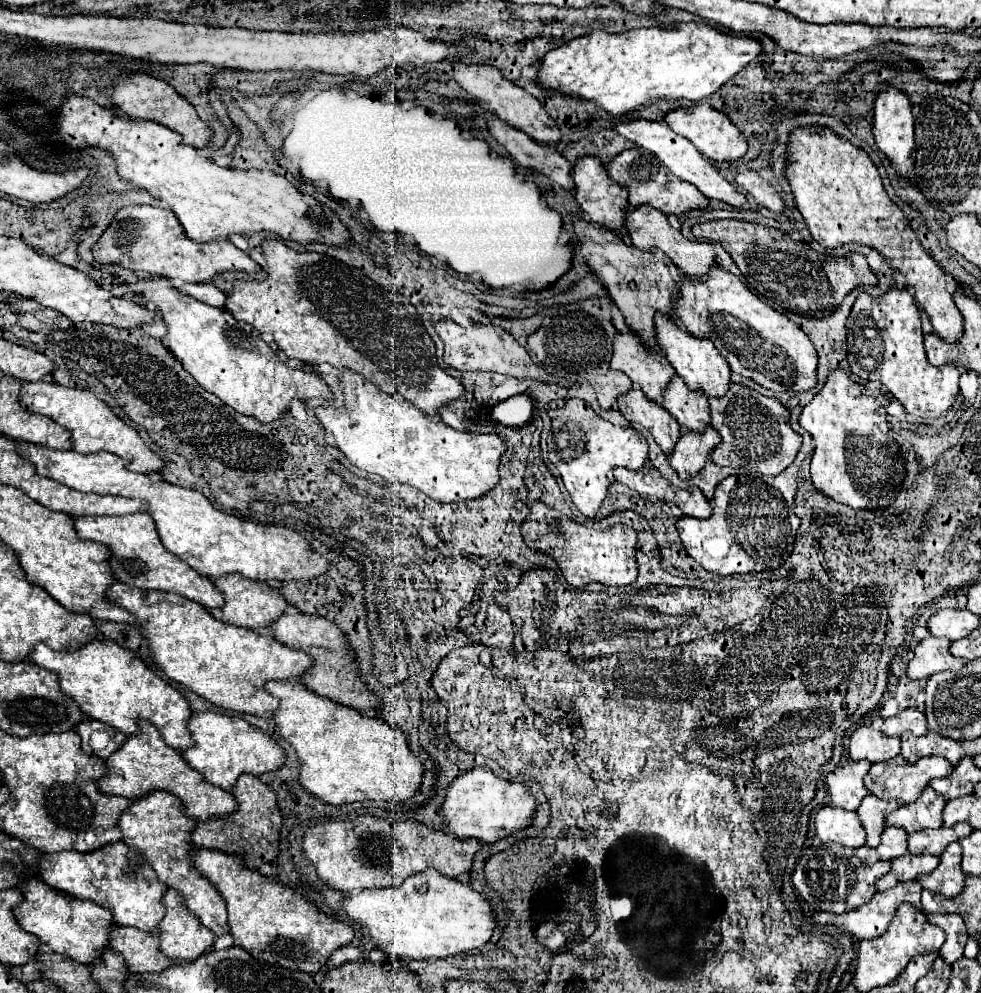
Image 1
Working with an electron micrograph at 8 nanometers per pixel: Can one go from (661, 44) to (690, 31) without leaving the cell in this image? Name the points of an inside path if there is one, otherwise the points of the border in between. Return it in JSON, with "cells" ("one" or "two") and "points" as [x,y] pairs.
{"cells":"one","points":[[674,43]]}

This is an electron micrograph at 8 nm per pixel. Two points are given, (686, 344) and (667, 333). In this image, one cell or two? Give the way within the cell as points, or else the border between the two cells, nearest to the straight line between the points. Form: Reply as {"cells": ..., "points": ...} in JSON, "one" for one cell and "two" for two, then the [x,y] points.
{"cells":"one","points":[[676,343]]}

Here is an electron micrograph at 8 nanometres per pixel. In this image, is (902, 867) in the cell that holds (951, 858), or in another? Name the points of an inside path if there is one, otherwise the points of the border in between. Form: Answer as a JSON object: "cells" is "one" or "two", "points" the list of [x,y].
{"cells":"two","points":[[917,879],[923,874],[933,872],[939,865],[940,856]]}

